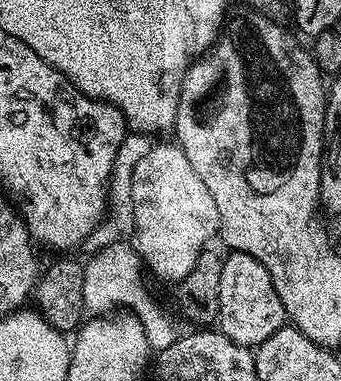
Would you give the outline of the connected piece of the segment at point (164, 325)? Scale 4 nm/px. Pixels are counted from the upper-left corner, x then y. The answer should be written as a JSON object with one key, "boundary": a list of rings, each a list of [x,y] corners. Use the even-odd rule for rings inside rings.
{"boundary":[[[117,242],[113,246],[96,251],[90,257],[93,259],[84,263],[83,304],[85,309],[93,316],[108,316],[124,308],[133,313],[143,324],[150,351],[160,352],[171,348],[171,344],[179,337],[178,331],[173,331],[171,319],[153,318],[153,302],[147,295],[141,294],[142,267],[136,261],[135,263],[125,262],[125,248],[127,248],[125,242]]]}

